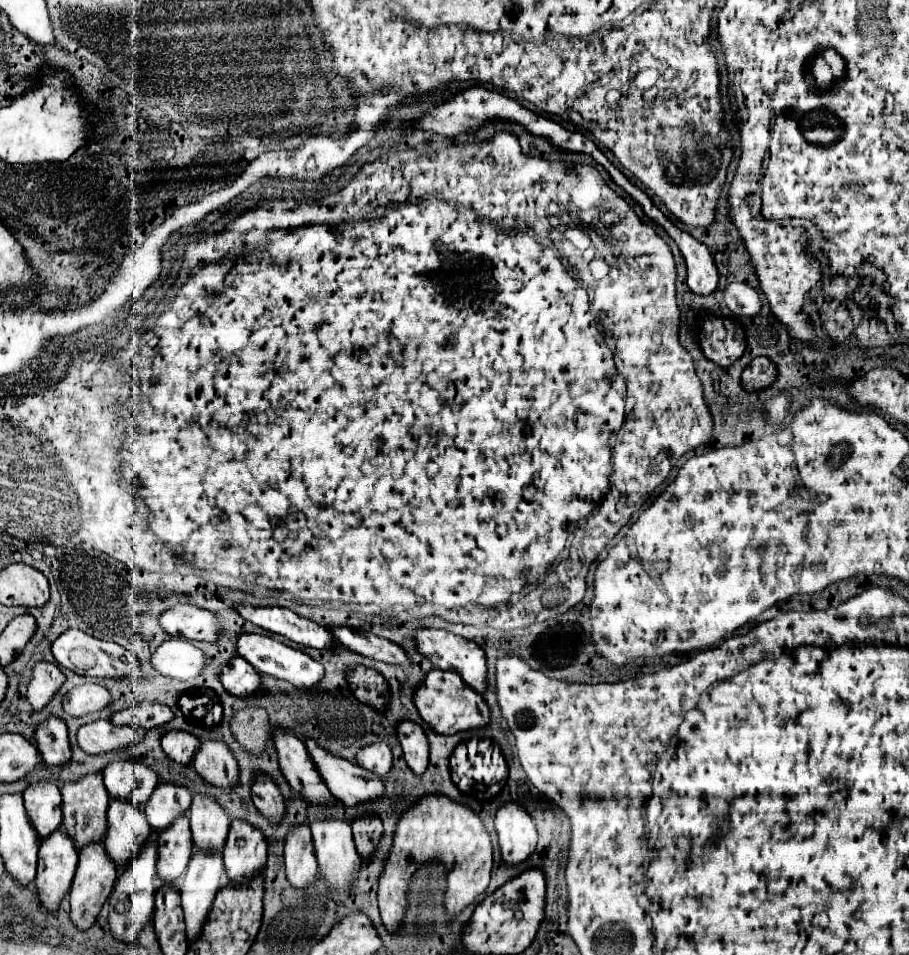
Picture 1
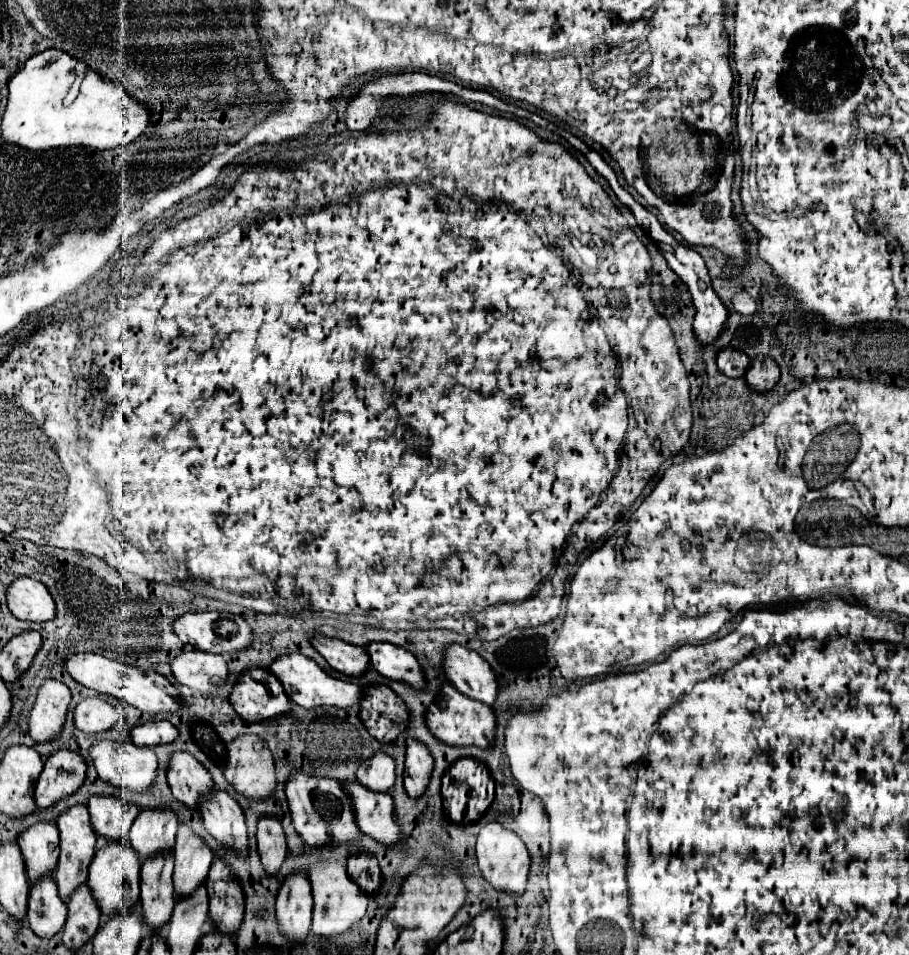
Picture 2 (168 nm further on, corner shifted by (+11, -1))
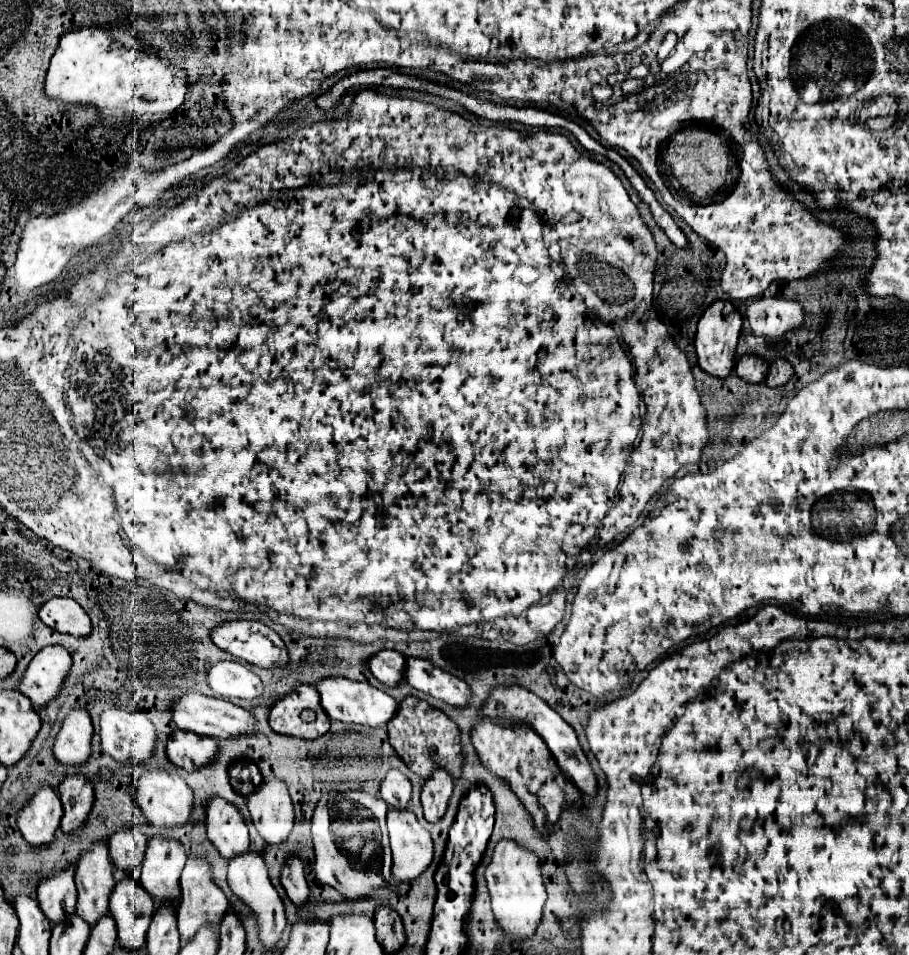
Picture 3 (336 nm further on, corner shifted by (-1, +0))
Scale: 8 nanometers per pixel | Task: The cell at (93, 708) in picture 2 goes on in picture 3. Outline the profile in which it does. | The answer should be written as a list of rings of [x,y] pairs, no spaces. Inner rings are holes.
[[[109,708],[101,714],[101,744],[105,754],[133,766],[151,756],[155,726],[143,712]]]

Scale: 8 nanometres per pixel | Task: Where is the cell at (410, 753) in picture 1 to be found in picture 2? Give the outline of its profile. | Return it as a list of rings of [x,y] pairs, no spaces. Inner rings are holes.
[[[407,739],[407,759],[405,759],[405,791],[411,799],[423,797],[429,781],[431,781],[431,771],[433,771],[433,755],[429,749],[417,741],[417,739]]]

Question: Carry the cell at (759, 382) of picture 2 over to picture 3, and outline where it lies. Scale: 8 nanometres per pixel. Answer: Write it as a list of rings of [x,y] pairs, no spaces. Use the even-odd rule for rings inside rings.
[[[777,358],[769,366],[769,374],[765,378],[765,384],[771,386],[771,388],[783,386],[791,380],[791,376],[793,376],[793,366],[785,358]]]

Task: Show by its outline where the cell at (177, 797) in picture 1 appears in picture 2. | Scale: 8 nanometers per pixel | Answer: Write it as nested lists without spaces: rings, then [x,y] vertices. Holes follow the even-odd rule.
[[[171,811],[165,815],[139,815],[129,833],[131,847],[135,847],[135,853],[141,861],[157,853],[173,851],[177,825],[179,819]]]

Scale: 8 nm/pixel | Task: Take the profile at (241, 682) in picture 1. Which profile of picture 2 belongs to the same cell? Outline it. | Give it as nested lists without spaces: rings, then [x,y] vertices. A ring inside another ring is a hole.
[[[267,669],[245,671],[231,693],[231,705],[249,723],[291,713],[291,701],[283,685]]]

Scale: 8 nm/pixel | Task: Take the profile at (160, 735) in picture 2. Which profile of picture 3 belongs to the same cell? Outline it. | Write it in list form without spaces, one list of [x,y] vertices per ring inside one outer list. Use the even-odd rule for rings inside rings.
[[[175,730],[167,740],[165,752],[173,764],[193,770],[195,766],[201,766],[215,756],[217,742],[207,736]]]

